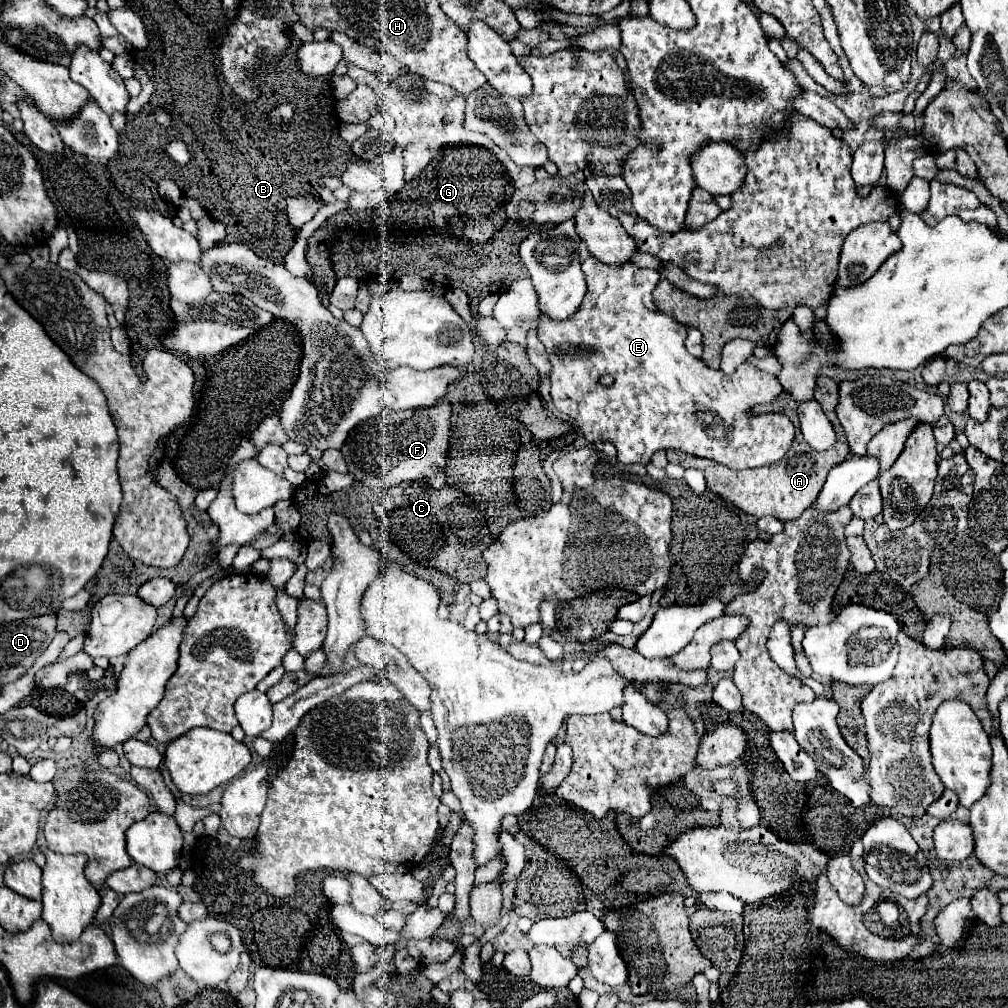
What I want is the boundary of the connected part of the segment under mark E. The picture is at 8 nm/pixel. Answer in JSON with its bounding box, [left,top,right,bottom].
[537,256,795,470]

